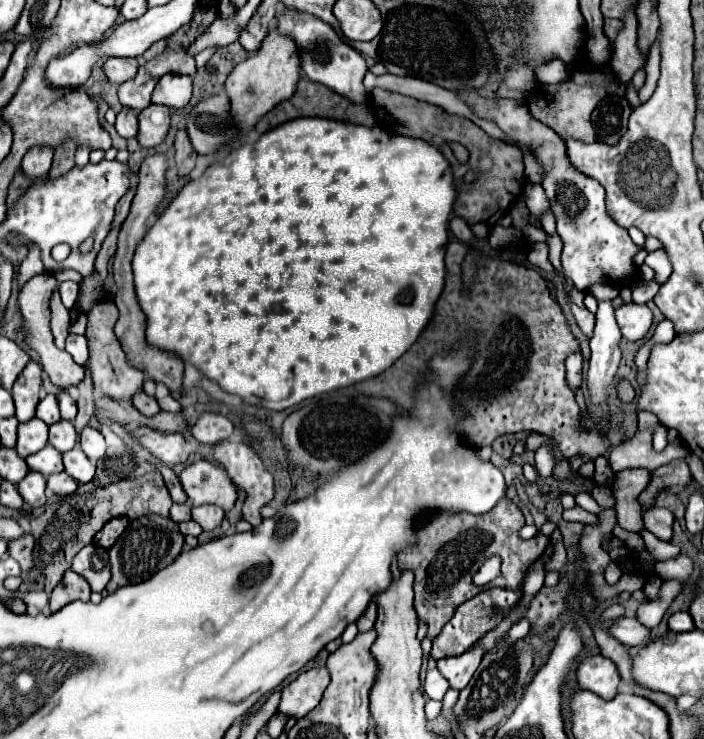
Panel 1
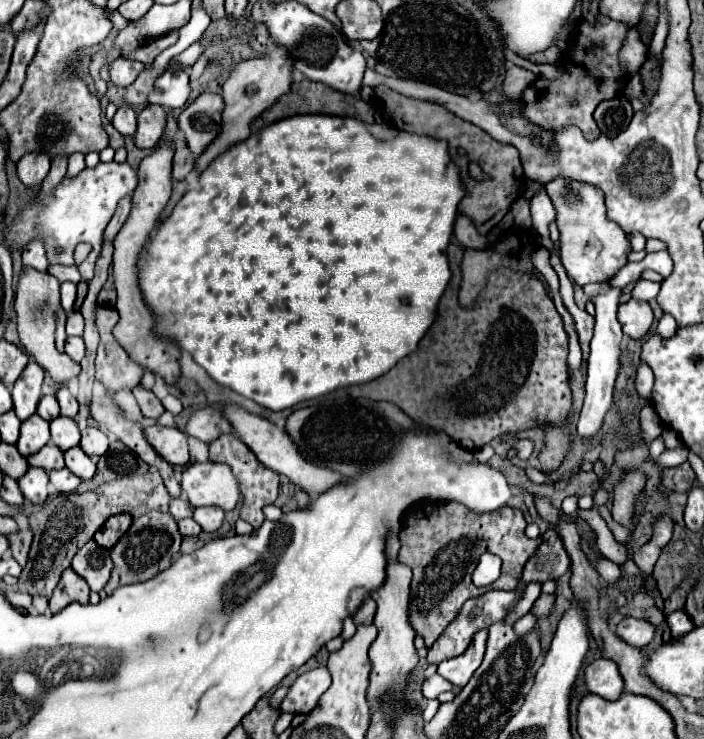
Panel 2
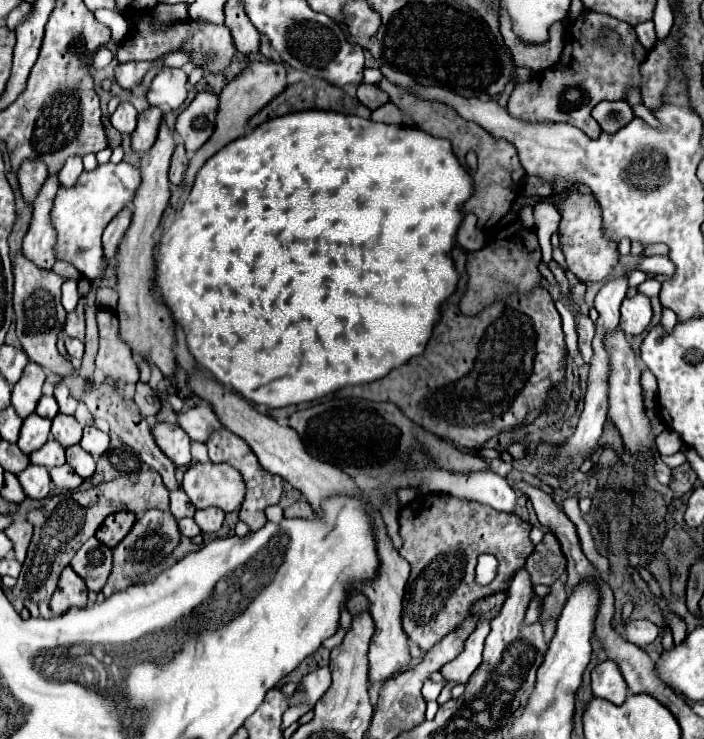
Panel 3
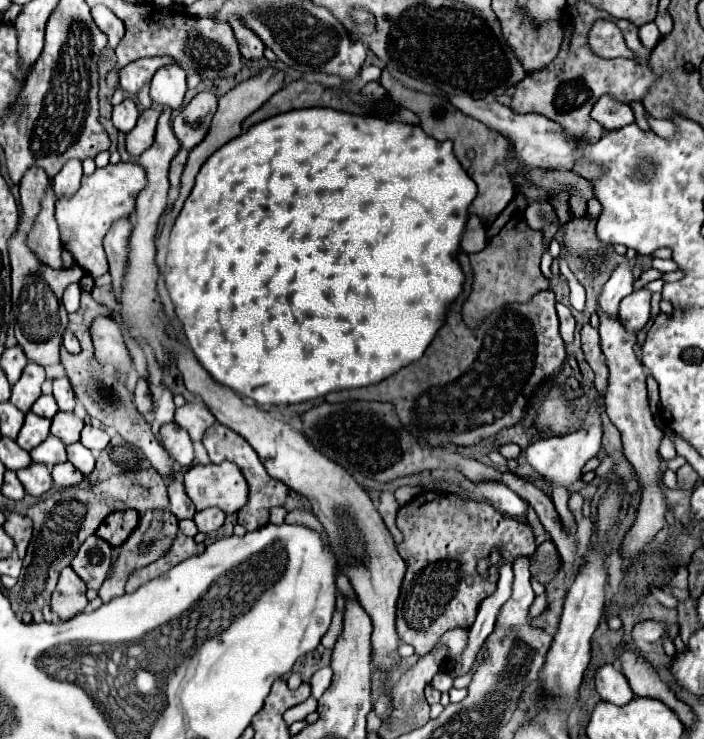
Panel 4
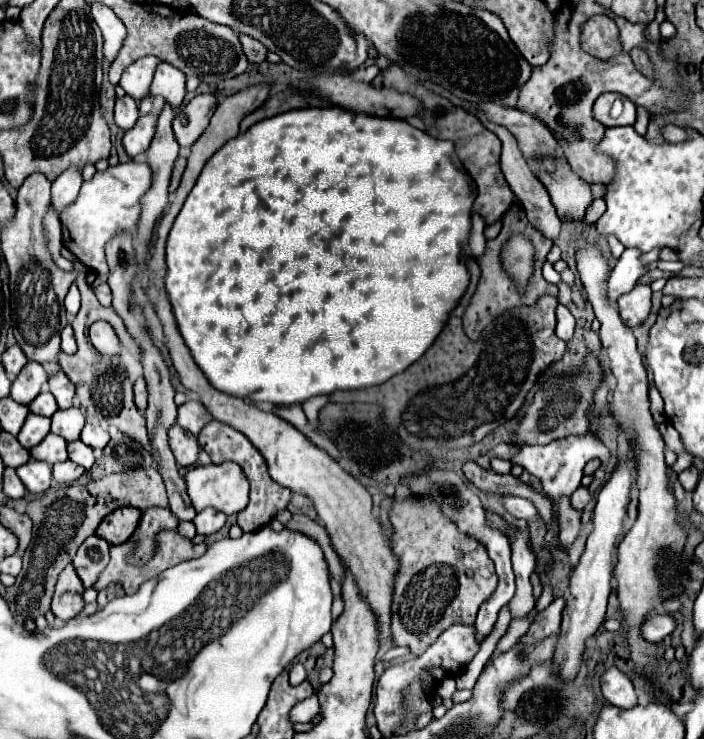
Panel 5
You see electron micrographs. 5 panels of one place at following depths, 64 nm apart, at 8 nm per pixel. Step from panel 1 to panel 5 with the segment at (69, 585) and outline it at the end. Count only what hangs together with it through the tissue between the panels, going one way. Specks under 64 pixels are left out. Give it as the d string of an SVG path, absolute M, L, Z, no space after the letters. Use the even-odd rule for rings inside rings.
M68 564L56 582L56 592L52 598L52 612L56 618L60 620L70 620L74 618L82 608L84 608L84 600L82 600L82 582L78 578L78 574L74 572L74 566Z

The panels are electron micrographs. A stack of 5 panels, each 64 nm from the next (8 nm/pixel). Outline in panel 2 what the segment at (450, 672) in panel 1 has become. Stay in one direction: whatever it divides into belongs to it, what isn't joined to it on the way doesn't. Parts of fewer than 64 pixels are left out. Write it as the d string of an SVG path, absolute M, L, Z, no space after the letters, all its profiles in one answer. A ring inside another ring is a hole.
M478 630L470 642L470 646L466 648L464 654L460 654L454 660L444 660L438 666L438 674L444 676L448 682L452 682L454 686L466 686L468 680L472 678L472 674L478 670L478 666L482 664L482 656L486 650L486 638L488 638L488 630Z

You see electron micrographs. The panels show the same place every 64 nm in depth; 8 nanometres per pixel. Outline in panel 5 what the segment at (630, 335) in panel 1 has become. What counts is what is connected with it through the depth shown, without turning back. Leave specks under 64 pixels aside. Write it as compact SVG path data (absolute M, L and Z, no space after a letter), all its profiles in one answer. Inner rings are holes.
M636 284L628 294L620 296L618 308L626 326L632 328L636 324L642 324L648 318L650 296L652 296L652 290L650 286L644 286L644 284Z

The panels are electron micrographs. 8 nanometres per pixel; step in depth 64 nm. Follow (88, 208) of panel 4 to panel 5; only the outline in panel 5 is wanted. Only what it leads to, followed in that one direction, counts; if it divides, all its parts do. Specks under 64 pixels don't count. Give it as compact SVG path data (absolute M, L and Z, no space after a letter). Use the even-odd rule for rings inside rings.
M130 160L126 164L118 164L108 168L106 172L96 172L90 182L82 184L82 190L74 204L70 204L62 216L62 240L64 246L86 266L96 270L98 274L106 272L104 246L116 234L138 234L140 220L140 198L152 186L152 168L148 162Z

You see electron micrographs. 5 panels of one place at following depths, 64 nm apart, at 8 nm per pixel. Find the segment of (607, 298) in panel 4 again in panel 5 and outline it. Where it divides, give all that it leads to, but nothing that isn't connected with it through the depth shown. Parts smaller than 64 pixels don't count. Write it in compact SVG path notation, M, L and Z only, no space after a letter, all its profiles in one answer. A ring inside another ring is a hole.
M626 248L608 278L608 298L616 302L618 296L630 292L646 272L648 264L642 262L642 252L638 248Z

